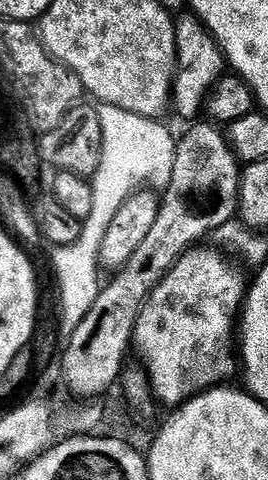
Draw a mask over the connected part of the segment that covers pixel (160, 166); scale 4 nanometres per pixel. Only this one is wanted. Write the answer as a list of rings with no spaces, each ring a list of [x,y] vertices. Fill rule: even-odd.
[[[100,104],[98,110],[103,132],[103,150],[100,169],[91,181],[93,211],[89,219],[82,222],[82,228],[87,233],[82,229],[80,231],[83,245],[79,245],[79,253],[83,253],[83,257],[87,257],[87,249],[91,249],[95,241],[105,239],[113,217],[127,200],[144,187],[166,187],[170,183],[177,144],[176,138],[171,138],[170,131],[162,125],[162,120],[142,117],[112,105]]]

